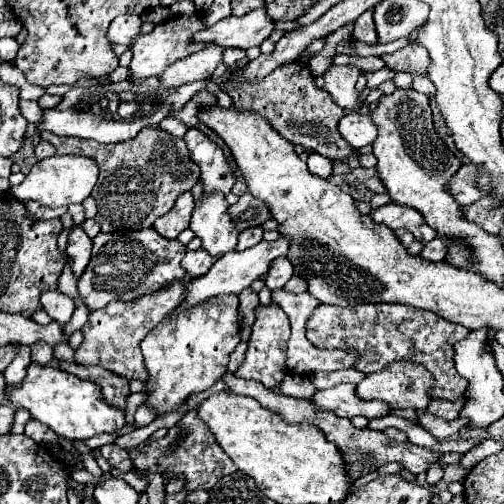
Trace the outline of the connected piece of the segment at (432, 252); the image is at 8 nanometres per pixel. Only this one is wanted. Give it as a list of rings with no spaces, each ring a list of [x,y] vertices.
[[[441,238],[431,240],[431,242],[423,248],[423,252],[421,252],[421,258],[429,260],[429,262],[445,260],[445,256],[447,256],[447,244],[445,244]]]

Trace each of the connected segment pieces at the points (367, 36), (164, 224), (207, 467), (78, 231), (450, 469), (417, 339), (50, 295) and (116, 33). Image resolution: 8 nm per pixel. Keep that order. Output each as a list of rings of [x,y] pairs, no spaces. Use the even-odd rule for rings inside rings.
[[[373,8],[363,12],[357,20],[355,20],[355,30],[353,30],[353,38],[361,40],[365,44],[375,44],[377,42],[377,32],[375,32],[375,24],[373,24]]]
[[[185,192],[177,198],[175,206],[163,214],[155,224],[153,228],[163,236],[163,238],[169,238],[169,240],[175,240],[185,228],[189,228],[189,218],[191,218],[191,206],[193,206],[193,196],[191,192]]]
[[[197,410],[187,412],[161,440],[147,440],[127,452],[129,452],[135,468],[143,474],[145,472],[163,472],[163,470],[169,470],[169,474],[171,474],[169,478],[173,478],[177,474],[185,474],[185,478],[187,478],[185,486],[189,490],[197,490],[197,488],[209,490],[219,478],[237,470],[235,464],[231,462],[231,458],[227,458],[227,454],[223,454],[221,446],[215,442],[215,434],[199,418]]]
[[[75,226],[69,232],[69,240],[65,246],[65,252],[71,258],[71,272],[75,278],[81,278],[81,274],[85,272],[85,266],[91,260],[91,248],[93,248],[91,238],[83,232],[81,226]]]
[[[447,464],[447,466],[443,466],[443,470],[445,470],[445,476],[443,476],[445,482],[457,482],[457,480],[461,482],[465,478],[465,474],[469,472],[461,464]]]
[[[319,304],[309,316],[305,328],[307,340],[317,348],[357,352],[359,358],[355,368],[365,374],[383,370],[389,362],[403,358],[425,366],[435,376],[433,398],[459,398],[469,384],[463,376],[459,376],[453,364],[453,342],[465,338],[469,330],[427,310],[405,304],[359,304],[351,308]]]
[[[51,290],[51,292],[41,294],[41,306],[59,324],[65,324],[71,318],[73,310],[75,310],[73,300],[69,296],[57,292],[57,290]]]
[[[125,14],[125,16],[119,16],[111,22],[107,36],[109,36],[111,44],[131,46],[135,36],[139,34],[139,30],[141,30],[141,18],[133,16],[133,14]]]

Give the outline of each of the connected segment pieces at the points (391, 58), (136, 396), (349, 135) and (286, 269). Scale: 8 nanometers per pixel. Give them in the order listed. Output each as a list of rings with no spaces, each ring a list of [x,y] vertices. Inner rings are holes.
[[[417,42],[405,46],[399,52],[393,54],[383,54],[381,60],[385,62],[385,66],[393,72],[407,72],[411,76],[421,74],[427,76],[427,66],[429,66],[429,54],[423,46],[419,46]]]
[[[131,393],[127,398],[127,410],[125,415],[125,421],[127,424],[134,423],[134,414],[137,407],[147,398],[146,393]]]
[[[345,114],[339,122],[339,132],[355,150],[373,144],[373,140],[379,134],[373,120],[365,114]]]
[[[279,258],[279,262],[273,262],[269,274],[267,274],[267,280],[265,280],[265,286],[275,290],[275,288],[283,288],[289,278],[293,276],[293,264],[287,260],[287,258]]]

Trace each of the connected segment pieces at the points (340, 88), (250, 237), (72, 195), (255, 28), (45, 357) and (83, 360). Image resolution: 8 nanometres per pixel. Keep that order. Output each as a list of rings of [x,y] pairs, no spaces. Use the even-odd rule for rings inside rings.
[[[333,66],[323,74],[325,90],[343,110],[359,110],[363,106],[361,94],[355,90],[359,74],[355,66]]]
[[[247,228],[247,230],[243,230],[243,232],[239,234],[239,242],[237,242],[235,250],[237,250],[237,252],[247,250],[247,248],[255,246],[255,244],[261,242],[261,240],[263,240],[263,228]]]
[[[49,156],[45,160],[39,160],[31,172],[27,174],[27,178],[19,184],[11,188],[11,194],[15,194],[15,198],[23,200],[35,200],[47,208],[59,208],[59,206],[69,206],[69,204],[81,204],[93,190],[95,182],[99,176],[99,168],[95,166],[95,162],[91,162],[89,158],[83,156]]]
[[[265,8],[253,10],[245,16],[227,16],[215,22],[211,28],[195,34],[195,42],[215,42],[221,48],[251,48],[261,46],[273,32],[275,22]]]
[[[35,342],[31,346],[31,358],[33,358],[33,362],[45,366],[53,358],[53,348],[47,342]]]
[[[185,276],[177,282],[171,282],[169,286],[155,290],[151,294],[143,294],[137,300],[131,302],[111,302],[101,310],[89,312],[89,320],[81,328],[83,332],[83,344],[75,350],[75,362],[81,366],[103,366],[119,376],[125,376],[129,380],[147,380],[147,368],[143,364],[141,354],[141,340],[185,300],[185,284],[191,280],[191,276]]]

